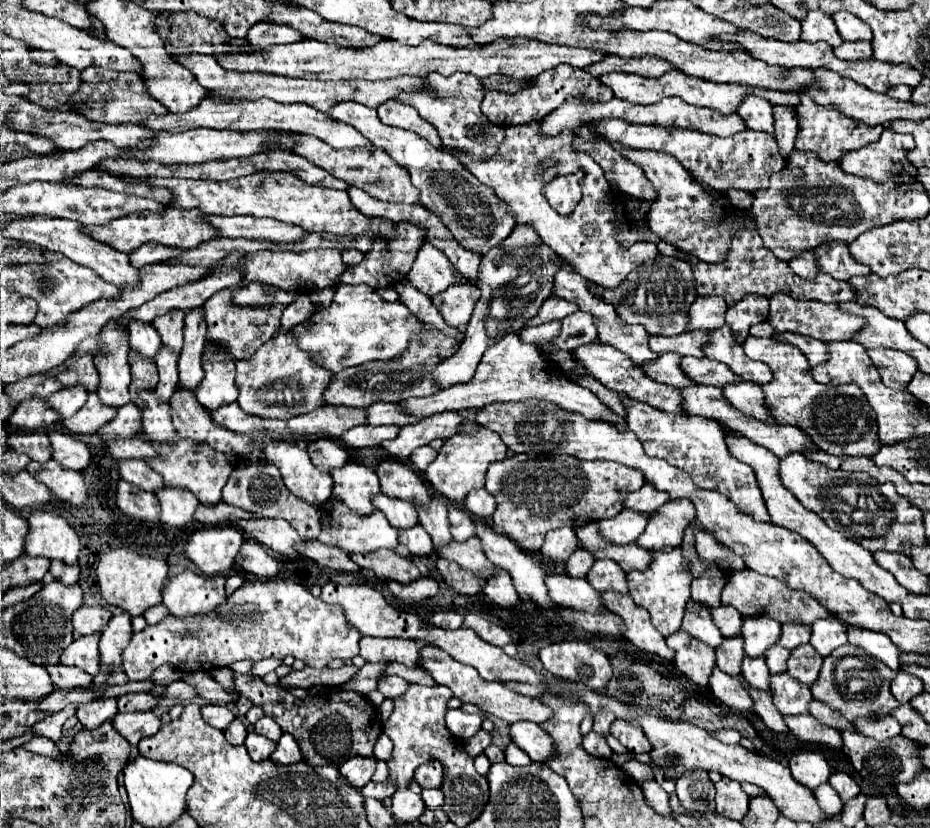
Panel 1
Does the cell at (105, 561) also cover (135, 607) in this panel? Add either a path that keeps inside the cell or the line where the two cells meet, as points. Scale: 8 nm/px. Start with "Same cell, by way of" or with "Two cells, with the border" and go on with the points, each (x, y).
Same cell, by way of (128, 577)

